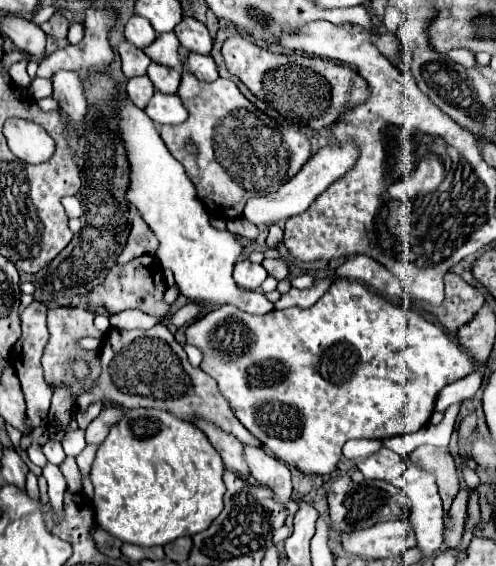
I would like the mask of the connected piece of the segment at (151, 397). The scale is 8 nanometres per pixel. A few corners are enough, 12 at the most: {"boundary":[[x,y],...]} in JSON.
{"boundary":[[166,324],[110,328],[102,374],[102,398],[206,418],[262,448],[216,382],[192,368]]}

